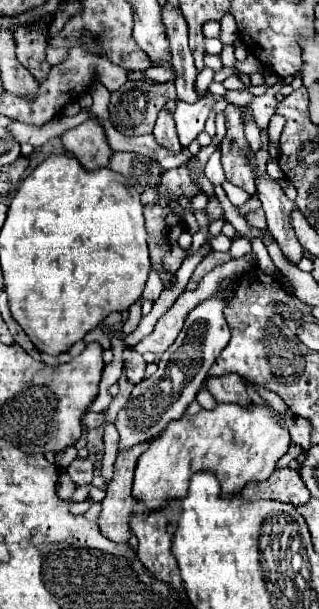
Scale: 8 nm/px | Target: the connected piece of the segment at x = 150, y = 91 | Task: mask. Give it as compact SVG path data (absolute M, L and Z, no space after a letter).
M128 80L120 90L112 92L110 122L124 136L152 134L158 112L168 100L176 100L172 82L148 84Z

